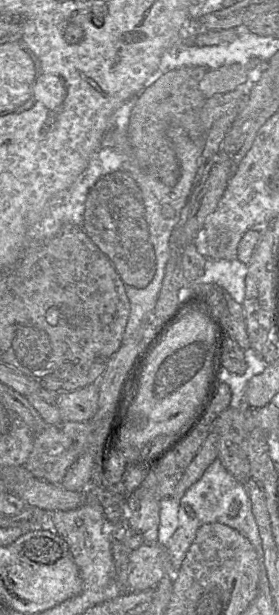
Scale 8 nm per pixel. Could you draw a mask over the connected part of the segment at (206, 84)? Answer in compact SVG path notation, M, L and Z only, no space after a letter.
M231 64L218 69L208 70L199 83L206 98L215 94L227 93L246 83L255 83L261 72L250 72L245 66Z

